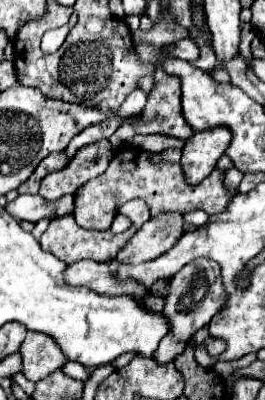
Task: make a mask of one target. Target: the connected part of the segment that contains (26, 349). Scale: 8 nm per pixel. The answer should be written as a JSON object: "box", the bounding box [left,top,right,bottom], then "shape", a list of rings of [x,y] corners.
{"box":[19,332,67,382],"shape":[[[27,332],[19,352],[23,356],[21,374],[31,382],[41,380],[49,372],[67,364],[65,354],[61,352],[61,348],[57,348],[57,342],[39,332]]]}

